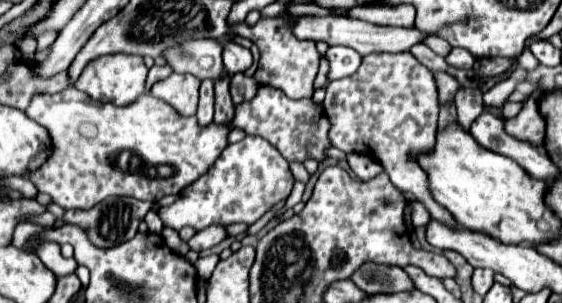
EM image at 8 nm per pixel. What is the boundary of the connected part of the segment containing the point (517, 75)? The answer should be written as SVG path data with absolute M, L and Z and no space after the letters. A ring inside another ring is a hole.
M516 69L516 71L512 73L512 77L510 77L510 79L506 79L506 81L502 81L502 83L494 85L490 91L486 91L486 93L484 93L484 103L486 103L486 105L494 105L494 107L502 109L504 101L506 101L506 99L508 99L508 95L516 89L516 85L522 81L522 77L524 77L524 69Z

